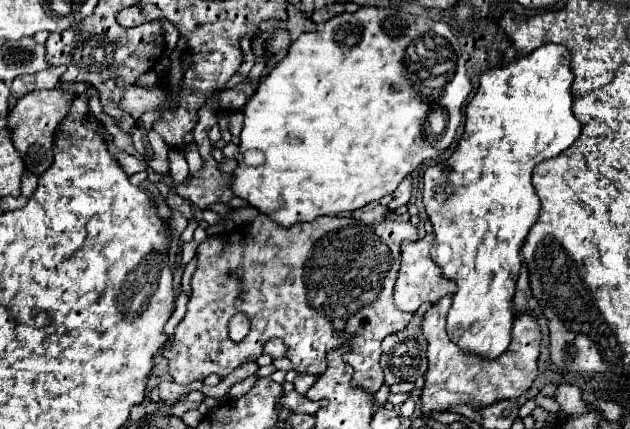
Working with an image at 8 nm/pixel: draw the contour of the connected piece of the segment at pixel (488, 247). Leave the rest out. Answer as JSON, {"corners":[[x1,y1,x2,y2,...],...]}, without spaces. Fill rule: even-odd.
{"corners":[[545,43,545,45,537,47,533,53,529,53,529,55,515,57,509,65,497,63,495,67,485,69,481,73,481,77,479,77,477,93,467,103,467,109,465,109,465,133,461,135,457,151,447,161,443,161,441,165,429,167,425,171,425,175,423,175,423,183,425,183,425,187,423,187,423,203,425,203,425,211,427,211,427,215,429,215,431,223,433,223,433,229,435,229,435,241,431,245,431,259,441,267,445,277,451,277,451,279,457,281,457,293,453,297,453,305,451,305,449,315,447,315,447,333,449,333,449,337,453,341,457,341,457,345,461,345,469,353,477,353,481,357,495,357,495,355,501,355,509,347,511,319,513,319,511,299,513,299,513,293,515,293,515,283,517,283,517,275,519,275,519,267,521,267,519,249,521,249,529,229,537,223,537,217,539,217,539,199,535,197,535,189,531,185,531,171,541,161,553,159,559,153,563,153,579,137,581,123,573,115,573,95,571,95,573,79,575,79,575,75,571,73,571,53,569,53,569,49,565,45,557,45,557,43]]}

